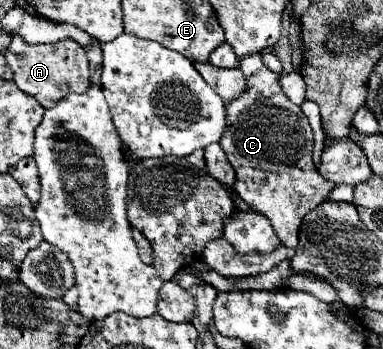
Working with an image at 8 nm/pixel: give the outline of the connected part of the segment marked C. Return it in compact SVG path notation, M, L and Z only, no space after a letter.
M246 55L242 59L242 71L248 79L248 89L228 103L228 129L224 137L220 139L222 149L226 151L228 161L232 163L236 171L236 193L248 203L250 209L266 215L278 235L278 239L286 247L298 245L298 227L306 213L310 213L316 205L320 205L328 193L332 191L334 183L326 181L316 165L312 163L312 147L314 147L314 133L304 117L302 109L298 105L292 105L292 101L282 93L278 75L272 73L260 59L260 55Z

